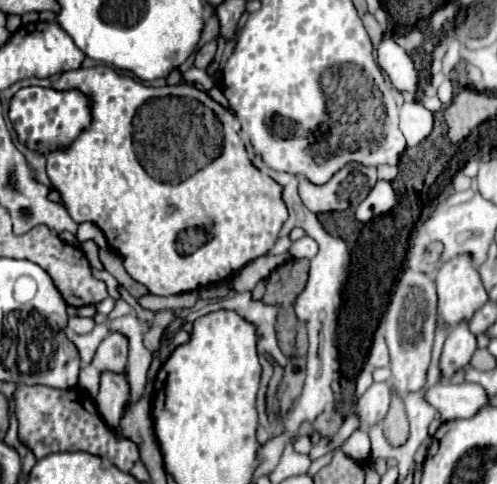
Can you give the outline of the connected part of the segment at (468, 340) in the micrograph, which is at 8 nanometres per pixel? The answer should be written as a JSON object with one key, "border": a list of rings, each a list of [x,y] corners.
{"border":[[[468,322],[450,330],[440,356],[440,378],[450,380],[460,368],[464,368],[476,350],[476,338],[468,330]]]}

